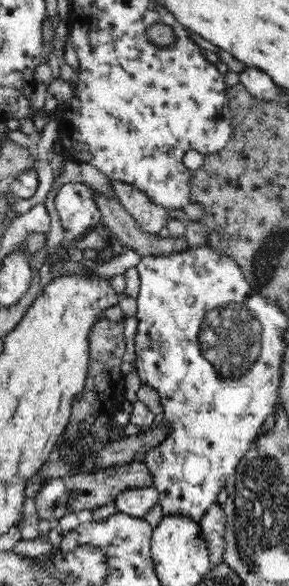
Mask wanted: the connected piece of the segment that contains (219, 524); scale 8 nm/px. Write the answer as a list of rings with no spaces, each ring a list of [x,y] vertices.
[[[212,504],[210,508],[202,515],[200,519],[210,561],[213,566],[223,562],[223,553],[225,550],[225,525],[226,508],[222,505]]]

